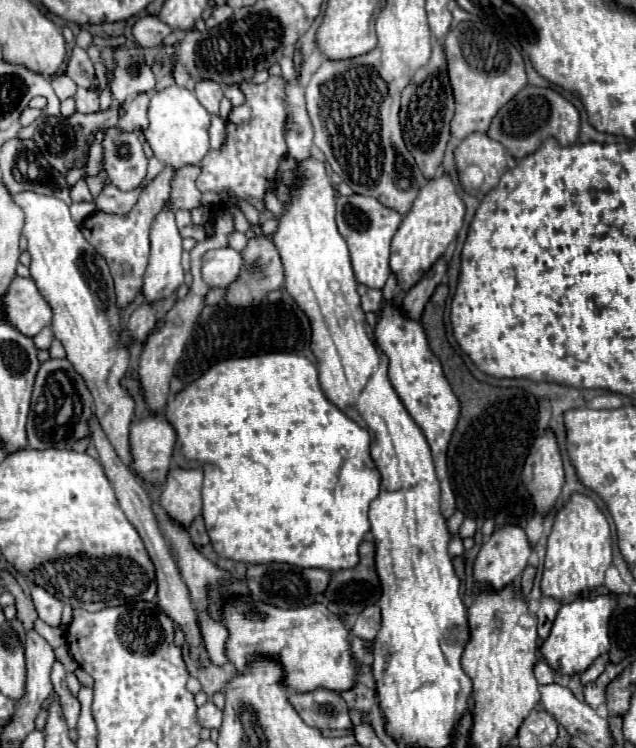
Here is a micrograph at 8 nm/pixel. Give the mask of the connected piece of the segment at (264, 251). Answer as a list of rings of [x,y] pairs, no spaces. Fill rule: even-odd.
[[[267,237],[249,239],[241,255],[245,257],[245,269],[241,269],[241,277],[229,285],[227,303],[237,307],[257,305],[269,291],[283,285],[283,265],[277,247]]]

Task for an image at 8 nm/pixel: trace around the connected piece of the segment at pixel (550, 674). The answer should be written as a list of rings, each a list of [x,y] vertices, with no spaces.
[[[539,661],[539,663],[535,665],[535,679],[537,679],[541,685],[555,683],[555,677],[557,677],[555,669],[551,669],[545,661]]]

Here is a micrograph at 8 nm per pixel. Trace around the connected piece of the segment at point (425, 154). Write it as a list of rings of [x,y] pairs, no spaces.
[[[441,41],[433,43],[433,55],[427,65],[415,71],[411,83],[403,89],[401,93],[401,129],[403,129],[403,141],[409,149],[409,153],[415,157],[421,173],[425,179],[431,179],[439,173],[443,153],[447,147],[447,141],[451,137],[449,123],[455,113],[455,99],[453,99],[453,89],[449,83],[449,73],[447,73],[447,59],[445,59],[445,49]]]

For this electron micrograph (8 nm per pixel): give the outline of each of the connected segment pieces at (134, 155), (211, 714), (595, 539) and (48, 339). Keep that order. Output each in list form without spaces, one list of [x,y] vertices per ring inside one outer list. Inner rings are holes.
[[[115,127],[107,129],[103,159],[111,183],[121,191],[137,189],[147,175],[147,157],[135,133],[117,133]]]
[[[207,701],[203,707],[199,707],[199,721],[207,729],[219,729],[221,727],[221,709],[213,701]]]
[[[573,493],[569,501],[555,513],[553,529],[547,539],[547,557],[541,579],[541,593],[569,603],[591,589],[603,585],[607,567],[611,565],[611,529],[607,517],[599,511],[597,503],[583,495]]]
[[[47,325],[47,327],[43,327],[43,331],[37,337],[33,337],[33,343],[37,345],[37,349],[49,349],[53,339],[55,337],[53,337],[53,331],[51,331],[51,325]]]

